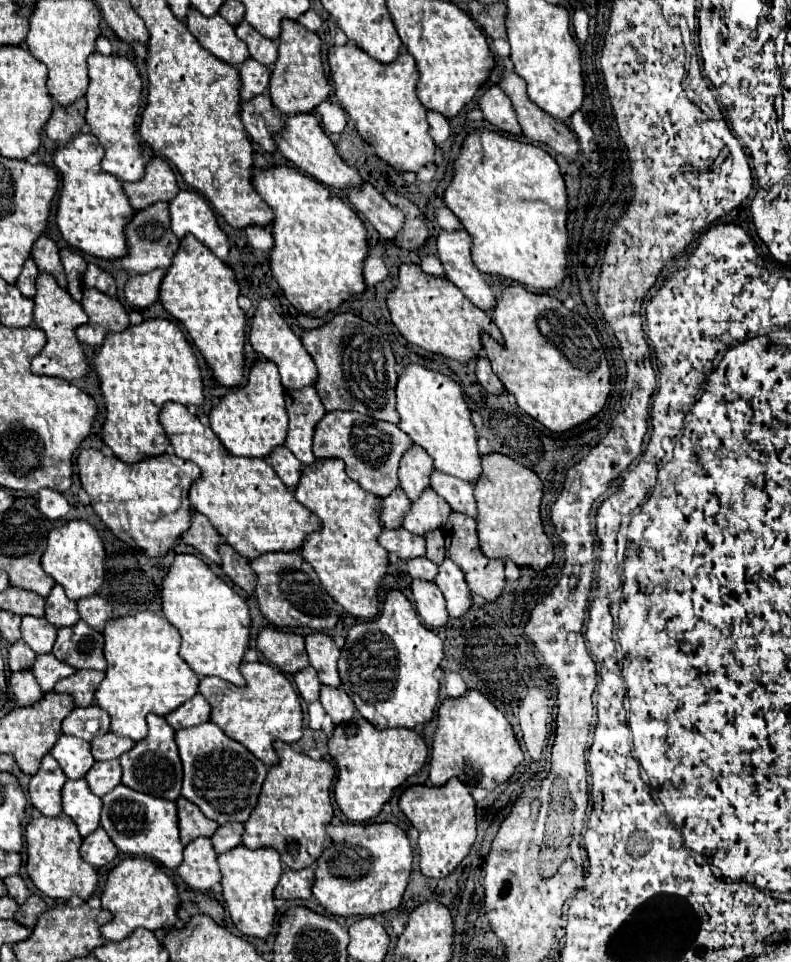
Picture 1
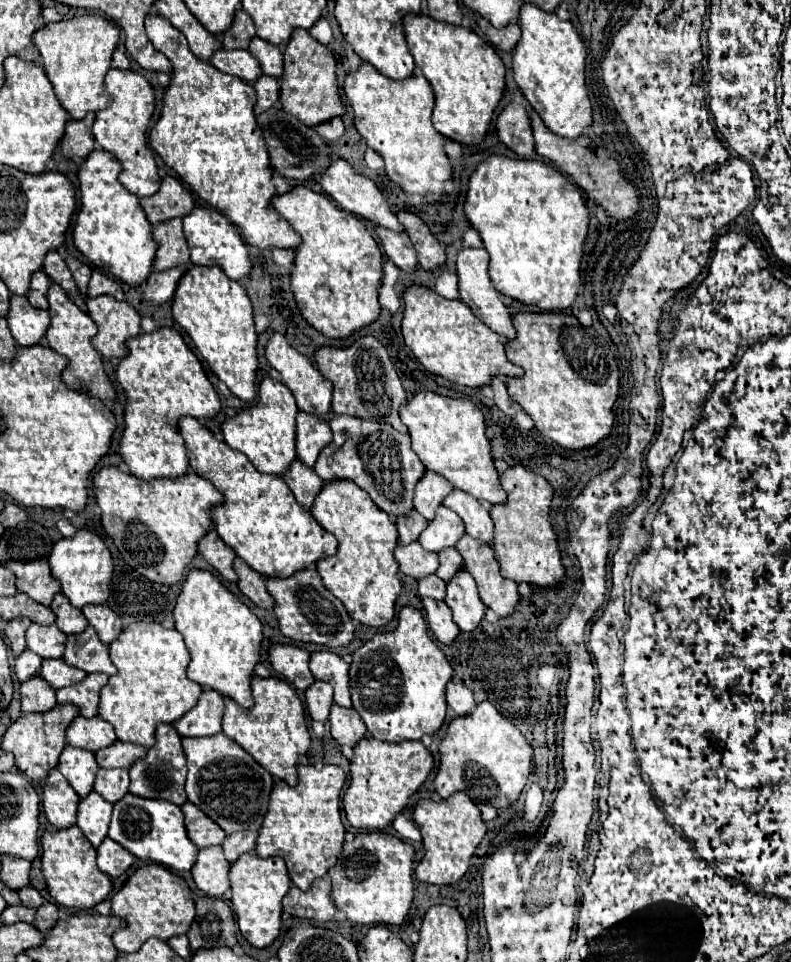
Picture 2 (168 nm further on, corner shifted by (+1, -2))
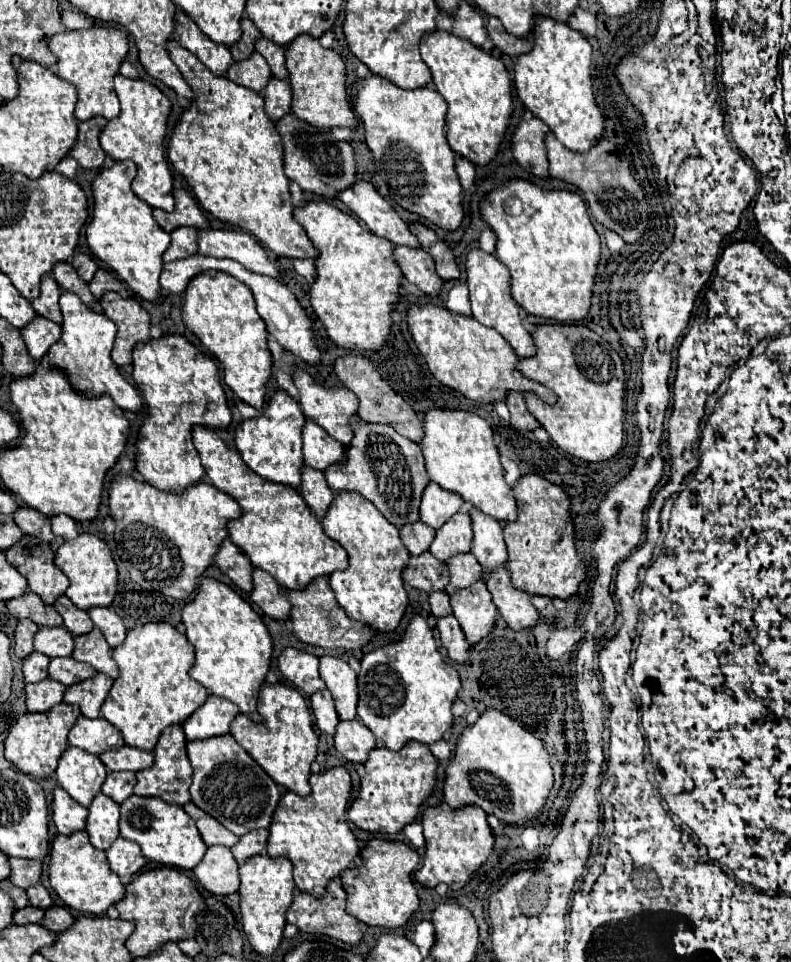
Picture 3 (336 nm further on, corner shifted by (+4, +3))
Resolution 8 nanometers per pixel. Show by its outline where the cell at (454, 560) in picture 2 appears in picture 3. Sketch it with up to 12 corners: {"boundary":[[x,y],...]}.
{"boundary":[[472,553],[448,561],[450,585],[466,589],[482,577]]}

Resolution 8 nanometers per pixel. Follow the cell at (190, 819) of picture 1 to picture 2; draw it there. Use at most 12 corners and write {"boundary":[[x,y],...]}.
{"boundary":[[185,802],[187,836],[205,848],[223,842],[225,832],[197,806]]}

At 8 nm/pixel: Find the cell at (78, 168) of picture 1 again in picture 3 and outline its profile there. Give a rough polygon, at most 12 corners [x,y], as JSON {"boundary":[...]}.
{"boundary":[[136,165],[96,177],[90,251],[142,299],[170,235],[134,195]]}

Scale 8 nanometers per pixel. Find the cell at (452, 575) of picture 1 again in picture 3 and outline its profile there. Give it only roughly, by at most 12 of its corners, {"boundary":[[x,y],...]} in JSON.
{"boundary":[[482,581],[454,591],[450,603],[466,639],[482,641],[498,609]]}

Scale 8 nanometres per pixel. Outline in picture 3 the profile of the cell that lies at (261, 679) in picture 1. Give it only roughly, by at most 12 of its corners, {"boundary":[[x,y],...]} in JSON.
{"boundary":[[262,685],[264,723],[232,737],[286,791],[310,795],[318,737],[306,699]]}

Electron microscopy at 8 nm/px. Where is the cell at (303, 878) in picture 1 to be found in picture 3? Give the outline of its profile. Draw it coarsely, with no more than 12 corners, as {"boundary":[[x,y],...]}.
{"boundary":[[340,879],[322,899],[296,893],[286,917],[348,945],[364,937]]}

